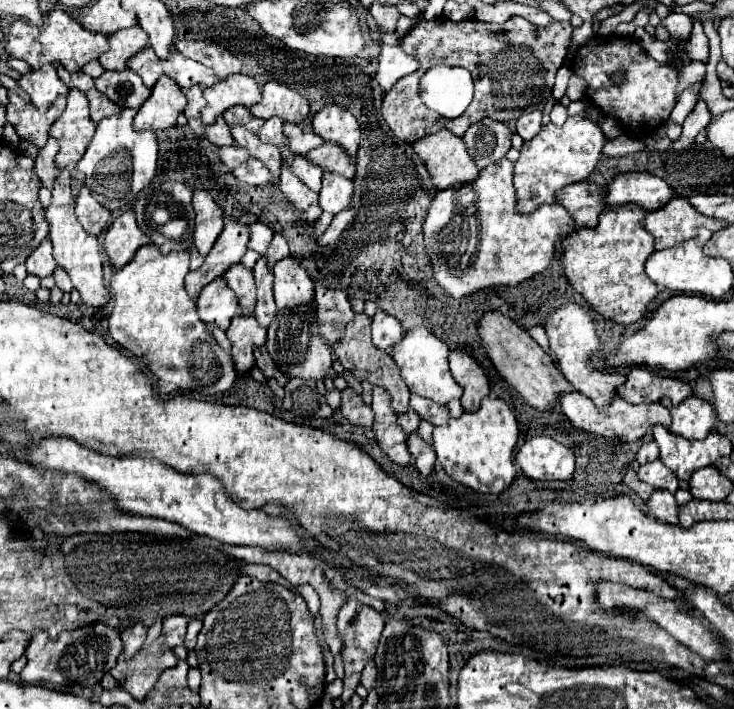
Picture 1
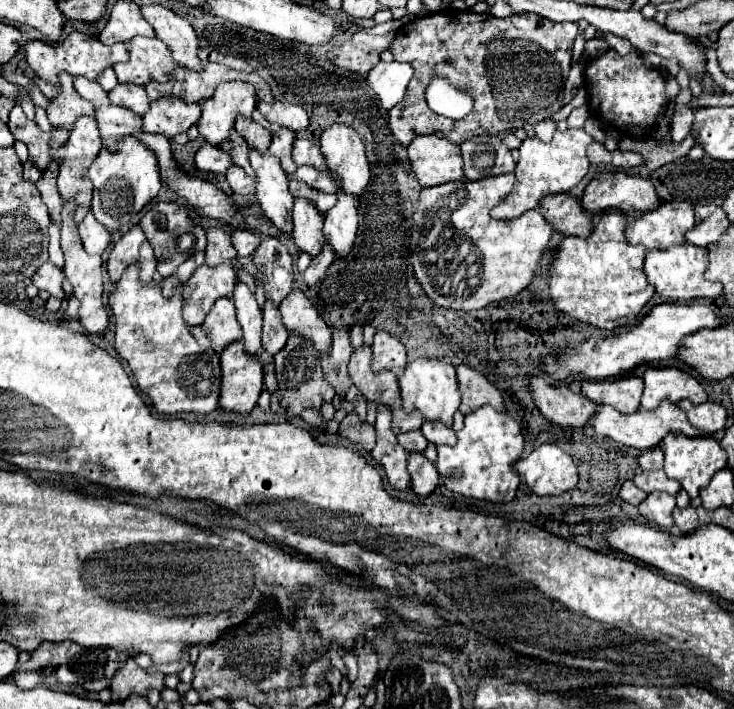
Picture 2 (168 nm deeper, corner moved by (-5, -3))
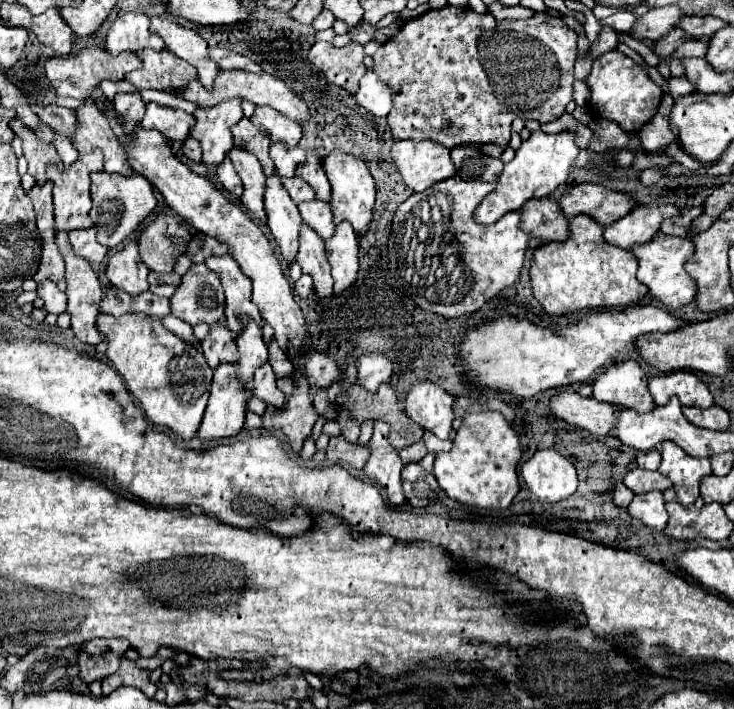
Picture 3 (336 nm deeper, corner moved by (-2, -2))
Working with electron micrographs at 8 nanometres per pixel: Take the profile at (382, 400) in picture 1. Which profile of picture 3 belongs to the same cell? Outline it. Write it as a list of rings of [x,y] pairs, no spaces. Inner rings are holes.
[[[384,421],[374,423],[374,435],[368,443],[370,459],[364,467],[364,473],[372,481],[376,481],[380,487],[384,487],[392,507],[400,507],[404,503],[402,481],[400,481],[400,471],[402,471],[404,463],[398,457],[398,451],[390,447],[388,431],[390,431],[390,427]]]

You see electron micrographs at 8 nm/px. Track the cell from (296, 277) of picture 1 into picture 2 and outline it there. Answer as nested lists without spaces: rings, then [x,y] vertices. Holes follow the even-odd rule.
[[[293,288],[291,294],[283,300],[283,306],[279,306],[283,314],[283,324],[293,334],[303,334],[305,338],[313,340],[315,348],[319,352],[329,352],[331,346],[331,328],[323,322],[317,308],[309,298],[303,294],[303,290]]]

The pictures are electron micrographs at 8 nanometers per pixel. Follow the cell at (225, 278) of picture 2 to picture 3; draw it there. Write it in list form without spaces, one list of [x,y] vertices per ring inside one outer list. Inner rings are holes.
[[[194,263],[170,297],[170,311],[192,327],[220,321],[224,315],[224,291],[216,273],[204,263]]]

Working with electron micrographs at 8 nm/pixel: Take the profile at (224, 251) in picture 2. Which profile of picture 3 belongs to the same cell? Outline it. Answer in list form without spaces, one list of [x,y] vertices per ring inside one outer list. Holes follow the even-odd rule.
[[[222,255],[206,259],[206,267],[212,269],[222,281],[226,293],[226,321],[228,329],[232,329],[232,335],[238,337],[248,319],[262,327],[262,317],[250,299],[252,281],[248,281],[248,277],[240,271],[238,263],[230,255]]]

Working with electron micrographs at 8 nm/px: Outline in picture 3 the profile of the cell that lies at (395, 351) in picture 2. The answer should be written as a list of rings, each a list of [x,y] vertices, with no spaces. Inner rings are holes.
[[[374,353],[364,355],[358,361],[358,375],[356,383],[368,391],[376,391],[382,383],[388,383],[392,377],[392,361],[386,355]]]

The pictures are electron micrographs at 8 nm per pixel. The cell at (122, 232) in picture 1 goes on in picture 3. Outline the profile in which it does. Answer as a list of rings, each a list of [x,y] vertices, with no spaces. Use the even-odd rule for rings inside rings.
[[[130,241],[122,251],[114,253],[108,259],[108,269],[106,277],[112,285],[116,285],[120,291],[130,293],[130,295],[140,295],[148,291],[148,267],[142,263],[138,245]]]

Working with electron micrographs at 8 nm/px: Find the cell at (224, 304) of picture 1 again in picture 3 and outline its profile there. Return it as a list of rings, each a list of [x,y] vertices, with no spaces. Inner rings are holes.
[[[214,323],[210,337],[202,341],[202,353],[212,369],[216,369],[222,363],[236,363],[238,361],[236,341],[234,341],[230,329],[220,323]]]

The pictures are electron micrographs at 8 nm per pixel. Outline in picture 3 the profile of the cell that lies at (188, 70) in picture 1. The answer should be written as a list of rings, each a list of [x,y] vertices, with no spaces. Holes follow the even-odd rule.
[[[220,71],[220,75],[216,77],[216,83],[214,83],[214,89],[204,89],[202,83],[196,79],[192,81],[184,93],[180,93],[182,99],[186,101],[194,101],[202,107],[212,107],[212,105],[218,105],[220,101],[226,101],[228,97],[240,97],[240,99],[246,99],[254,105],[268,105],[268,107],[274,107],[278,109],[282,115],[302,123],[302,121],[308,121],[308,105],[296,97],[286,85],[284,81],[276,79],[274,75],[268,75],[268,73],[262,73],[262,75],[254,75],[254,73],[246,73],[246,71]]]

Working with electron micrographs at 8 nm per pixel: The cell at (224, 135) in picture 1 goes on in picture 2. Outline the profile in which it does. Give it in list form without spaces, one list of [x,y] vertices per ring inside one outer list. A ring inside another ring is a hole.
[[[231,130],[231,140],[223,142],[219,148],[225,150],[225,152],[229,152],[231,158],[233,158],[233,162],[235,162],[237,166],[241,166],[249,176],[255,176],[255,172],[253,172],[253,168],[251,168],[251,164],[249,164],[249,156],[247,156],[249,146],[247,146],[247,142],[245,142],[235,130]]]

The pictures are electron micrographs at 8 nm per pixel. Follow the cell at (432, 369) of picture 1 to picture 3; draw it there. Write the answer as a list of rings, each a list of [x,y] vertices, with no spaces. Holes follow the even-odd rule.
[[[418,381],[404,399],[406,415],[422,429],[432,431],[438,439],[450,439],[454,397],[432,381]]]

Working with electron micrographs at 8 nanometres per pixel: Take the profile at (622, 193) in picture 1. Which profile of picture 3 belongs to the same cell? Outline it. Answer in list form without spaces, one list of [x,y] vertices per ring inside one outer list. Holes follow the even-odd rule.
[[[580,183],[568,189],[558,201],[566,219],[572,219],[580,213],[590,215],[602,227],[612,225],[622,219],[630,209],[636,207],[634,199],[626,193],[610,191],[596,183]]]

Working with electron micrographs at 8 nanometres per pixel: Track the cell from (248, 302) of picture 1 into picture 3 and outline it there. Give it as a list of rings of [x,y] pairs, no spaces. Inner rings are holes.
[[[250,321],[244,329],[244,333],[236,339],[236,345],[240,351],[236,375],[240,377],[240,383],[244,387],[248,387],[254,369],[262,367],[268,361],[268,347],[262,339],[262,329],[254,321]]]

